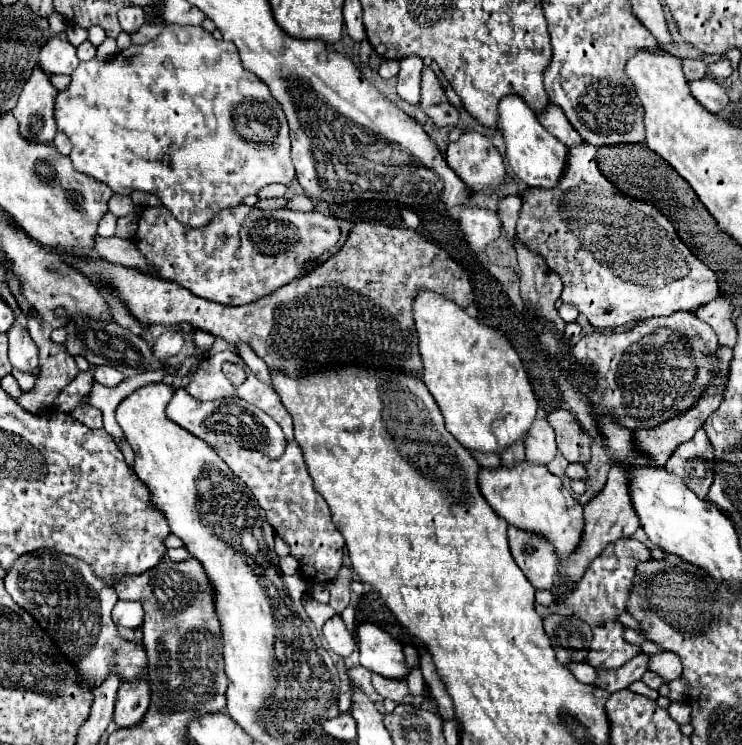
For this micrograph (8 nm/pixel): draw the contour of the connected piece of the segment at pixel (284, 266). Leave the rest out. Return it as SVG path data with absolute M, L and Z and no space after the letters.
M164 206L146 208L140 216L138 230L134 234L136 248L144 254L148 266L164 280L174 280L194 296L210 302L244 306L258 298L276 292L280 286L290 284L302 272L310 260L318 260L328 252L340 238L338 222L320 212L294 212L294 210L260 210L250 206L238 206L232 210L222 210L208 226L190 228L180 224Z

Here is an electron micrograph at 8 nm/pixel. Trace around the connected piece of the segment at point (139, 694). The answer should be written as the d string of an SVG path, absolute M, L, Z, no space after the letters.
M144 676L134 678L134 682L124 682L118 690L114 722L118 728L134 726L142 720L150 704L150 688Z

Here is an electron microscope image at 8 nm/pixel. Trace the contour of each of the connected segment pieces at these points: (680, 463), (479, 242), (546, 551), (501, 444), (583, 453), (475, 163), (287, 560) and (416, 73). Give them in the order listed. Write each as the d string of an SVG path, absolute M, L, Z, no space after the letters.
M702 428L692 440L676 448L666 462L666 470L682 478L698 498L706 498L714 476L714 450Z
M466 208L460 214L460 228L472 252L480 254L483 247L498 240L498 236L502 234L502 218L498 210Z
M512 526L508 528L508 540L516 564L520 566L524 576L532 582L532 586L536 590L552 590L558 570L554 548L542 538Z
M436 292L416 296L414 322L424 362L422 380L440 406L448 432L474 452L502 454L508 446L524 442L536 420L538 400L510 342Z
M552 410L546 416L546 420L556 432L556 444L558 444L558 450L564 454L564 458L568 462L586 464L590 460L592 438L584 434L576 418L568 410Z
M464 132L458 142L452 142L446 150L446 162L456 172L456 176L472 190L472 194L498 190L506 182L506 166L500 152L486 136L478 132Z
M284 556L284 558L280 558L280 570L282 570L282 574L298 574L300 564L296 562L296 558Z
M410 56L400 60L400 74L398 74L398 96L408 104L420 102L420 70L422 60L418 56Z

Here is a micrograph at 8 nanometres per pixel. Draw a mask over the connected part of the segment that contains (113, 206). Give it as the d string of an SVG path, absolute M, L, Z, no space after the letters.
M112 194L110 202L108 202L108 210L114 214L114 216L126 216L134 210L134 204L130 202L130 196L122 196L122 194Z

